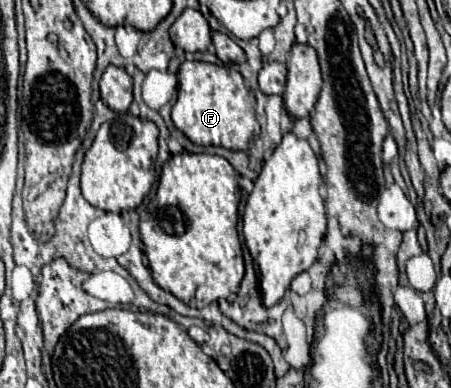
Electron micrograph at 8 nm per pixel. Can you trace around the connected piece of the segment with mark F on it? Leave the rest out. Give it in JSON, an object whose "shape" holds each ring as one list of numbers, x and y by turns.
{"shape":[[186,60,178,70,178,98,172,106,172,122,194,144,214,144,230,150,246,150,256,136,256,112,252,94,242,74,228,66]]}

